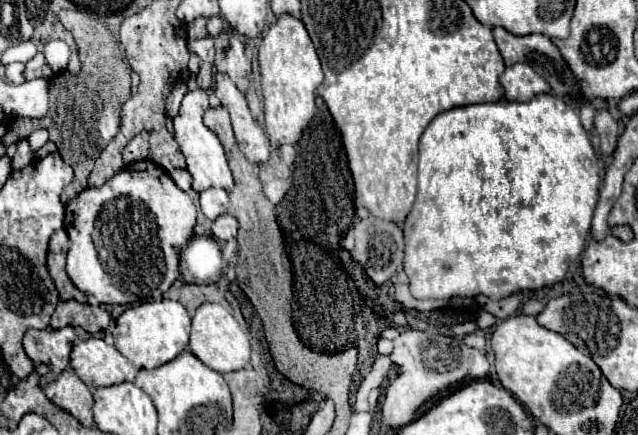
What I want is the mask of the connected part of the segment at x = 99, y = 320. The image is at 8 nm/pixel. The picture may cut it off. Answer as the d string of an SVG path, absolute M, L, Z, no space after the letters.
M60 301L51 317L50 326L52 329L62 329L66 325L82 327L88 333L98 333L110 325L110 315L102 307L92 307L88 303Z

